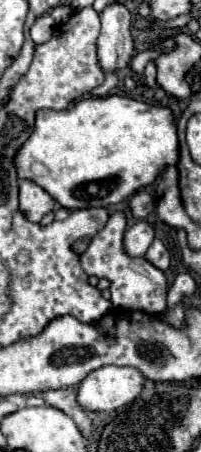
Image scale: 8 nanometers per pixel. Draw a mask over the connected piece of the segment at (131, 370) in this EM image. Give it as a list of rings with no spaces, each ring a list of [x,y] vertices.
[[[105,365],[91,371],[77,389],[77,401],[89,411],[113,411],[131,403],[143,391],[145,377],[135,367]]]

